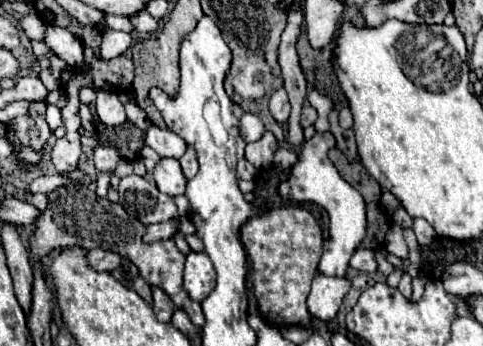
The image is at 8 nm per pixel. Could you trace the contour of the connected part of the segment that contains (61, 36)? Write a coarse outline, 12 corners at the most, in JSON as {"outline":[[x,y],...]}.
{"outline":[[47,25],[45,43],[67,65],[85,69],[83,43]]}

